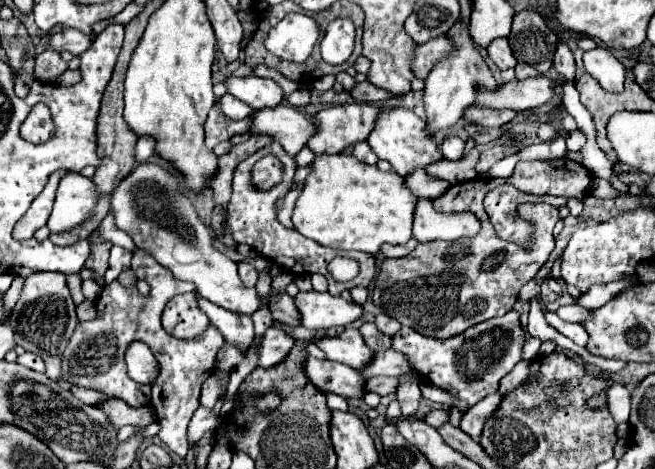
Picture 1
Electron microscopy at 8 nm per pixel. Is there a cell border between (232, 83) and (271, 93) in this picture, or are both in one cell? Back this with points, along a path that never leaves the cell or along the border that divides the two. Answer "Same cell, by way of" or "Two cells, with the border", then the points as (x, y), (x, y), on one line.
Same cell, by way of (252, 89)

